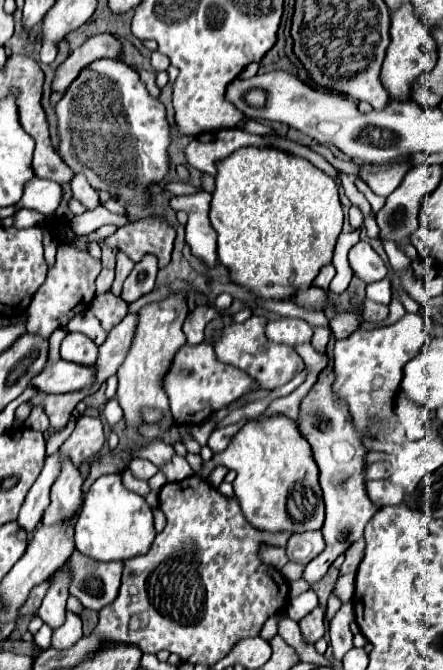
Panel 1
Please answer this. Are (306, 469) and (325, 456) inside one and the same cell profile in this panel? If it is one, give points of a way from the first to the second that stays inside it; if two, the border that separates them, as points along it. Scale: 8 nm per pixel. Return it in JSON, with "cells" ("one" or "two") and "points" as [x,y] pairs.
{"cells":"two","points":[[297,420],[301,436],[304,436],[312,446],[312,455],[320,470],[319,482],[325,503],[325,521],[321,530]]}

